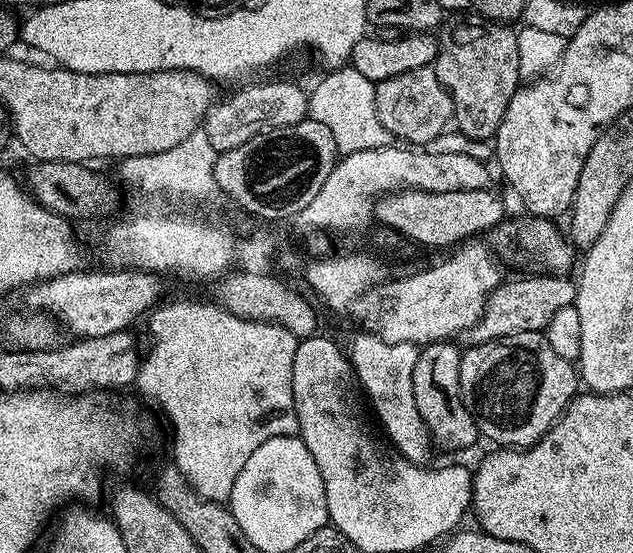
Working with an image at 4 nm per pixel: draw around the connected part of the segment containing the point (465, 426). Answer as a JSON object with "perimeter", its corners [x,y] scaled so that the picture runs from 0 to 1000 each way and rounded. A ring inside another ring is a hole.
{"perimeter":[[[714,617],[673,620],[664,627],[660,660],[654,660],[654,725],[660,725],[660,747],[667,747],[667,761],[676,770],[676,783],[690,803],[695,801],[708,816],[727,816],[731,808],[746,808],[752,792],[760,792],[758,770],[752,767],[752,752],[739,745],[739,736],[727,716],[727,646],[728,629],[720,629]]]}

